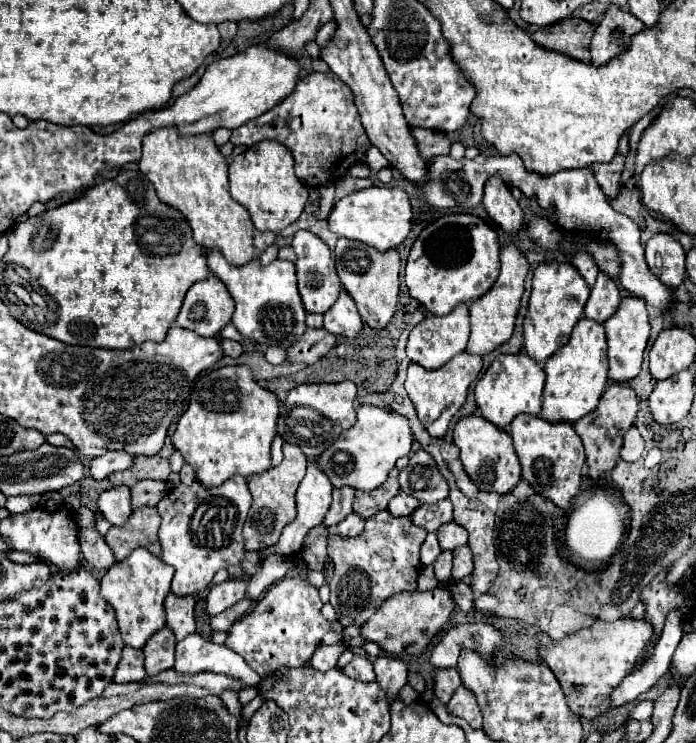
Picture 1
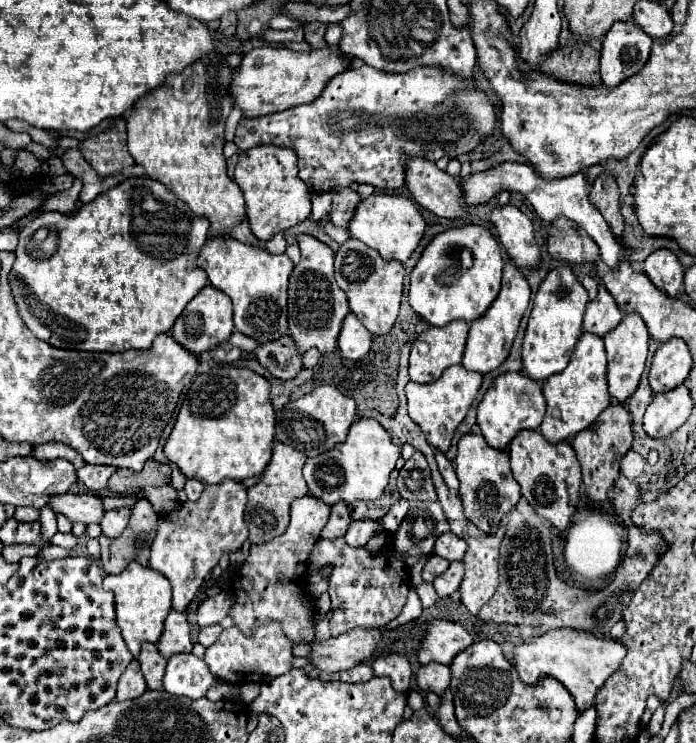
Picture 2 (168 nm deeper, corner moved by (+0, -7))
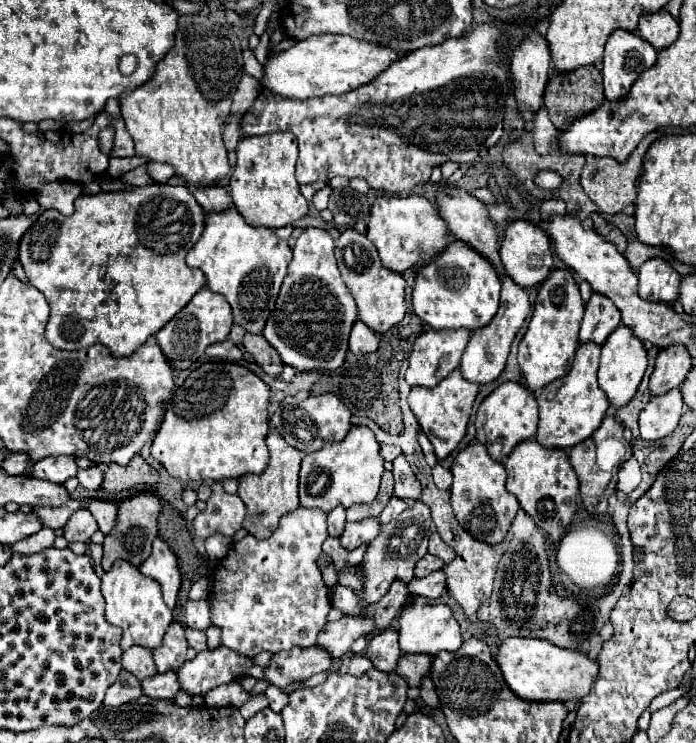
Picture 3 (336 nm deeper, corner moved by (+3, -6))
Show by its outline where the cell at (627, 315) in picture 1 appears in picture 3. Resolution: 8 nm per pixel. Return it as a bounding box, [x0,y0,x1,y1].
[599,326,647,406]

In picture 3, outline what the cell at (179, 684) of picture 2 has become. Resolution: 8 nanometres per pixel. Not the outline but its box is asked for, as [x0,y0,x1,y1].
[141,670,181,698]

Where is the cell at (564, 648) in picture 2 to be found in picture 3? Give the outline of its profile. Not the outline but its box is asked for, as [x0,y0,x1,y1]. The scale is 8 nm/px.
[495,638,597,700]

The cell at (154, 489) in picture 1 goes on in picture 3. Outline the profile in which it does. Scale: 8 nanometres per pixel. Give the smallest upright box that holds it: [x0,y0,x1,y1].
[89,500,117,534]

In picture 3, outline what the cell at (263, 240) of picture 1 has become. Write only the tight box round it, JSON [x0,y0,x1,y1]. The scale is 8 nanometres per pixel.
[193,186,233,212]

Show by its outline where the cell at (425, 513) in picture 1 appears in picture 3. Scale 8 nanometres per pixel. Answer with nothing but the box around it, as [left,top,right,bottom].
[361,500,433,602]

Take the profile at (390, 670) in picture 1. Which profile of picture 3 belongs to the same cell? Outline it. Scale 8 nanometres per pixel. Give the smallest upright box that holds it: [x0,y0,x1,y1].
[367,628,401,672]

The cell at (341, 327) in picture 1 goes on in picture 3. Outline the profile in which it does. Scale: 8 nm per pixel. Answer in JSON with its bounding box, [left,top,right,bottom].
[349,322,379,354]

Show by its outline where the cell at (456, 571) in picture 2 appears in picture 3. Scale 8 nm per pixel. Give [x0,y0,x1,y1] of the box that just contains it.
[407,570,447,600]

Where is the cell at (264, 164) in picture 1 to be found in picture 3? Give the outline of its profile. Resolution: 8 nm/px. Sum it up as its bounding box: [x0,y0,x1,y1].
[229,132,309,228]

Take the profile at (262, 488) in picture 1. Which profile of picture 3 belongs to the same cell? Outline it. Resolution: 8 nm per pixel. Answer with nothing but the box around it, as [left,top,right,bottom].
[239,432,303,538]

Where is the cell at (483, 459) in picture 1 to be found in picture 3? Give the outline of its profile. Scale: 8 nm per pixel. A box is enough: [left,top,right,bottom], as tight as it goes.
[451,440,517,544]

